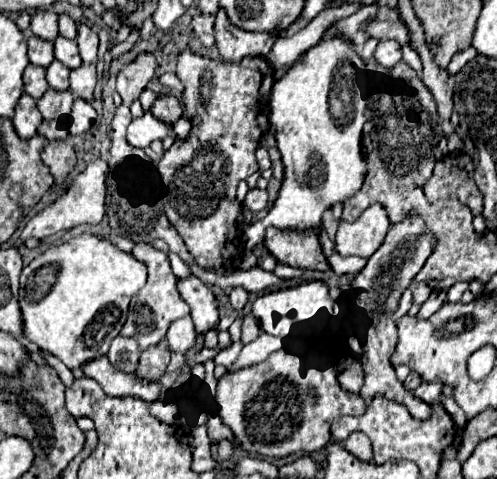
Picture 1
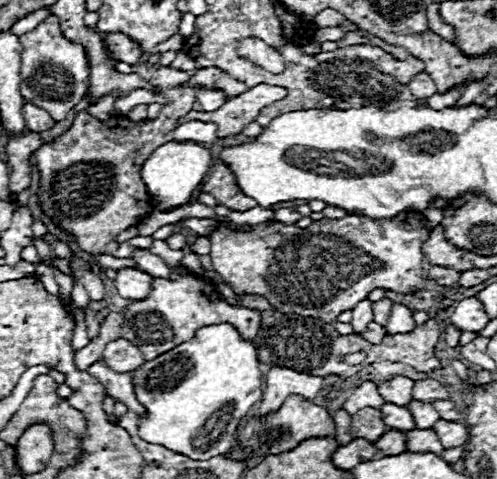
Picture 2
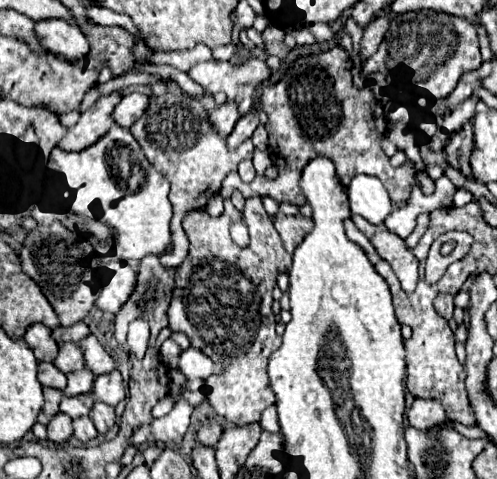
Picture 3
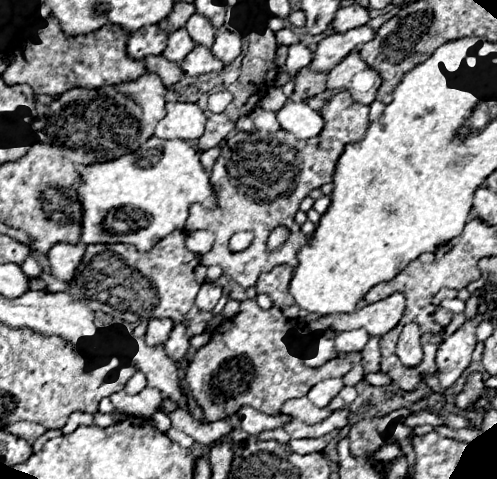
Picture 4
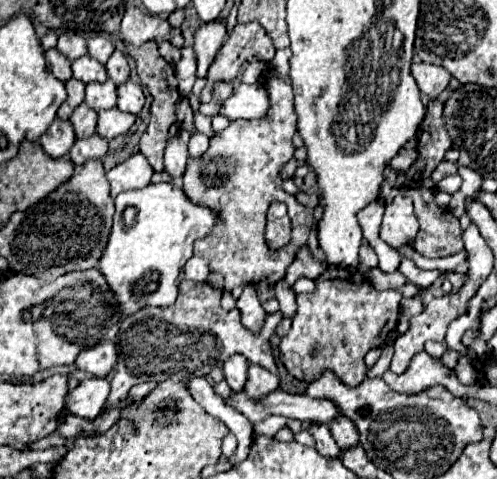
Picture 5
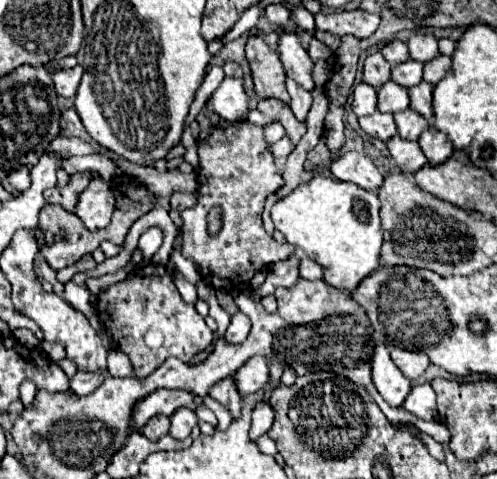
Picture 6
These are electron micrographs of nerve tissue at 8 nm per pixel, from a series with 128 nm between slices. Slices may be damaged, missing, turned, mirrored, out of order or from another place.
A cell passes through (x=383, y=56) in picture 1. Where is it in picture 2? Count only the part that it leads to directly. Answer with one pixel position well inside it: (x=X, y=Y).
(x=421, y=85)

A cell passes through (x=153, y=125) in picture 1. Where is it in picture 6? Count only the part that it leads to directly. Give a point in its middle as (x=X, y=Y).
(x=228, y=102)

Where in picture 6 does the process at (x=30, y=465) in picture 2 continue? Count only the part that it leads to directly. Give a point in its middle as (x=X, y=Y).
(x=393, y=388)

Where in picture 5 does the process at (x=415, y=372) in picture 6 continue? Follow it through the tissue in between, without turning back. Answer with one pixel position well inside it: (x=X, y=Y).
(x=100, y=361)

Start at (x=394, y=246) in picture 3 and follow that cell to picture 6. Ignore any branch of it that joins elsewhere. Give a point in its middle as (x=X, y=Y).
(x=94, y=206)

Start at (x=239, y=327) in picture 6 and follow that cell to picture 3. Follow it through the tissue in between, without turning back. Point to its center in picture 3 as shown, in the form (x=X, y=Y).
(x=247, y=169)

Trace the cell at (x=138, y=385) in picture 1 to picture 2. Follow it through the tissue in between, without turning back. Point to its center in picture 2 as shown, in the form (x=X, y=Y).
(x=119, y=386)

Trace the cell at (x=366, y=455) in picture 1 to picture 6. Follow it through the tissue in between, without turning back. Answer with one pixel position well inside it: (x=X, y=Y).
(x=155, y=428)

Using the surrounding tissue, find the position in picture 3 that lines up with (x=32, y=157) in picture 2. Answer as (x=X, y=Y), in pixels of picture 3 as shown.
(x=340, y=29)

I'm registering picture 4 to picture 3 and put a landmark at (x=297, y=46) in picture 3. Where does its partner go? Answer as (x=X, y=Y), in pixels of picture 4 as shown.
(x=164, y=418)

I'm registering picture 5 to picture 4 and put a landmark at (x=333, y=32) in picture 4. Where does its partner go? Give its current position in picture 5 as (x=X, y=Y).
(x=204, y=20)

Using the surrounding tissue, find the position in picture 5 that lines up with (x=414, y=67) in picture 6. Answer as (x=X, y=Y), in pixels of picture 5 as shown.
(x=82, y=67)

